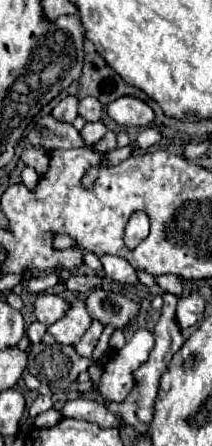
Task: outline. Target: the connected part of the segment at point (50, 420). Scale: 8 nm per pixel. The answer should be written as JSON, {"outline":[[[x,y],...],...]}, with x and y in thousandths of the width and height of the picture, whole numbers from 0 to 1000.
{"outline":[[[241,915],[236,919],[189,928],[160,942],[160,953],[175,960],[245,957],[292,942],[292,930],[278,919]]]}

